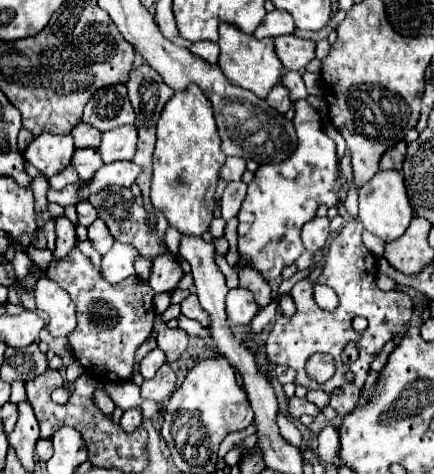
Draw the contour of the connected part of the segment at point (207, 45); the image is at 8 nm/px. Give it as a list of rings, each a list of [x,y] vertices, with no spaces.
[[[199,41],[199,43],[193,43],[191,51],[193,51],[193,55],[199,55],[199,57],[207,59],[207,63],[217,63],[219,45],[213,43],[213,41]]]

